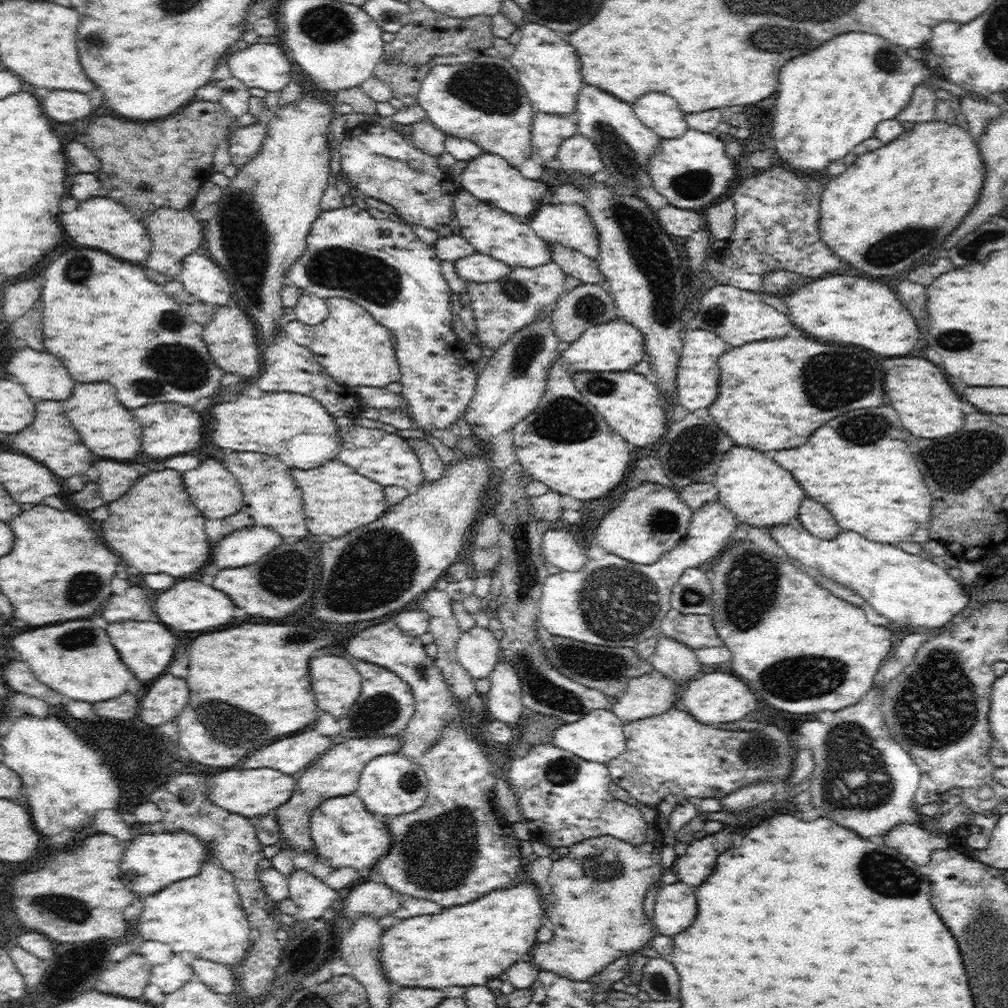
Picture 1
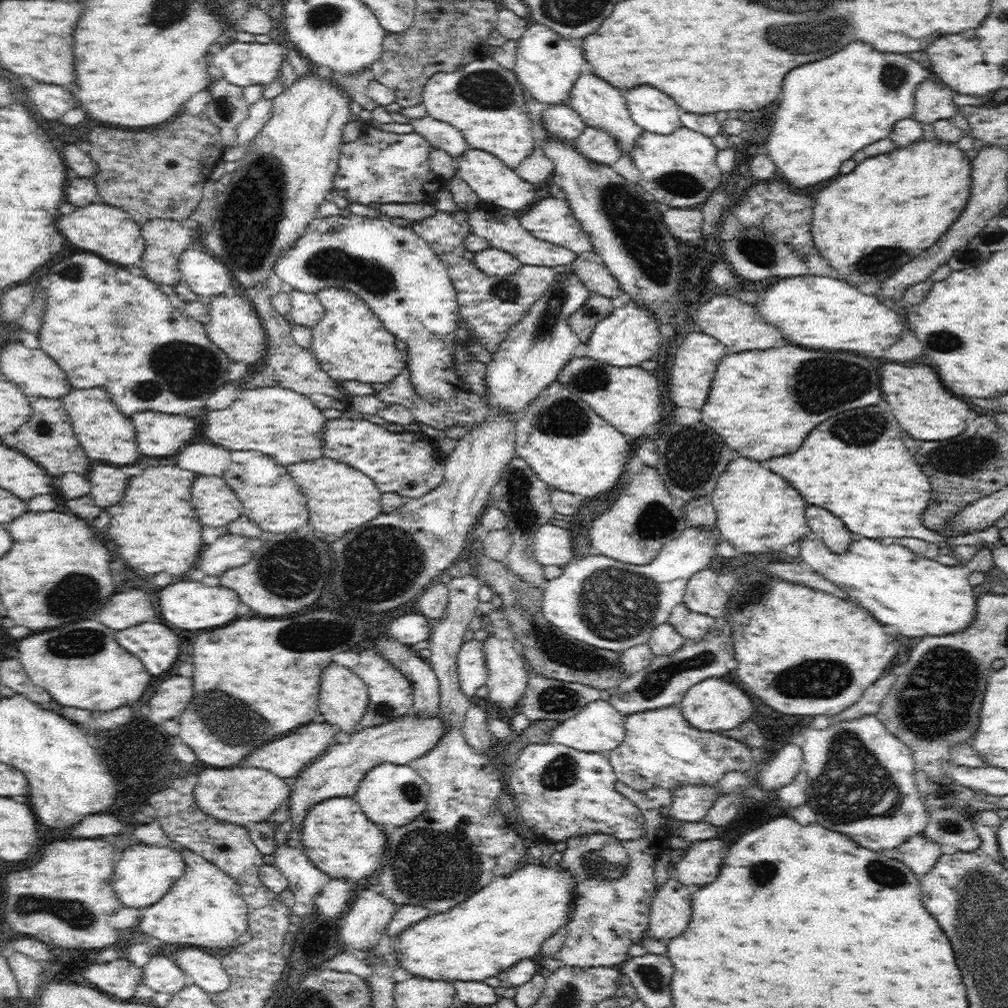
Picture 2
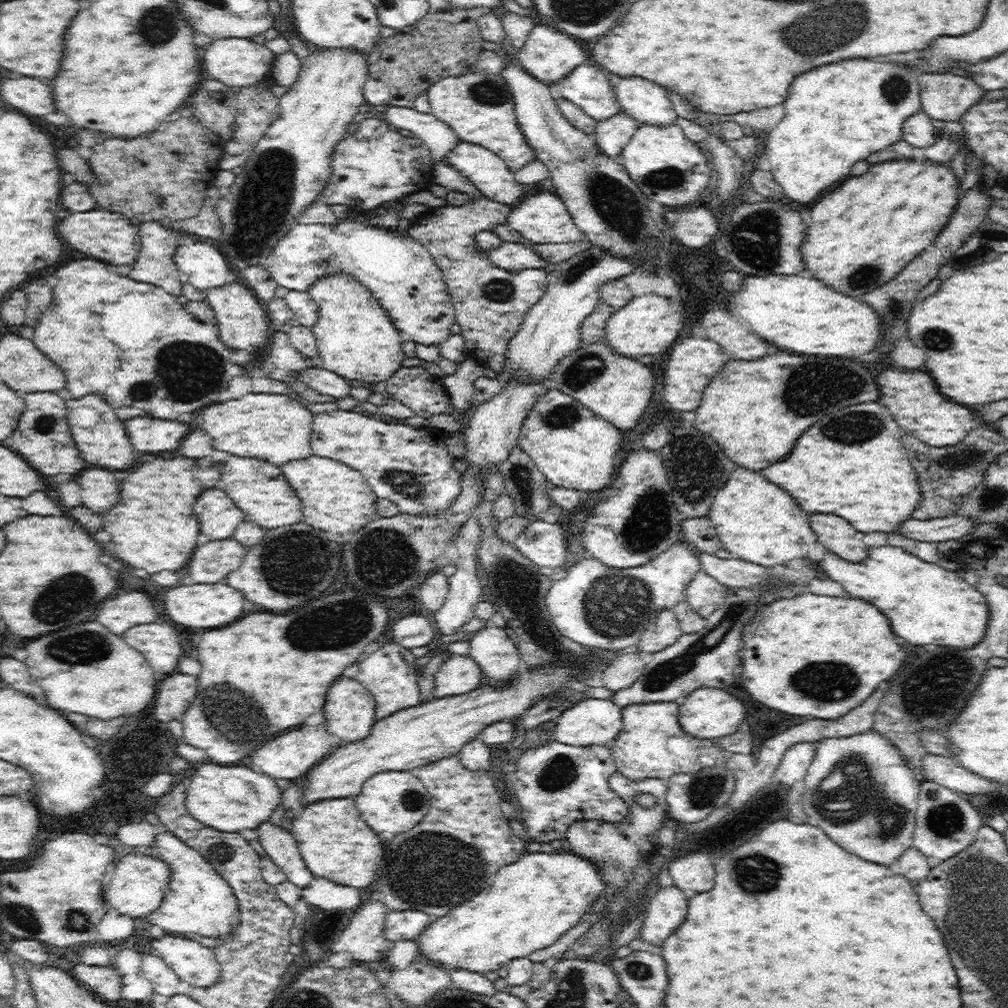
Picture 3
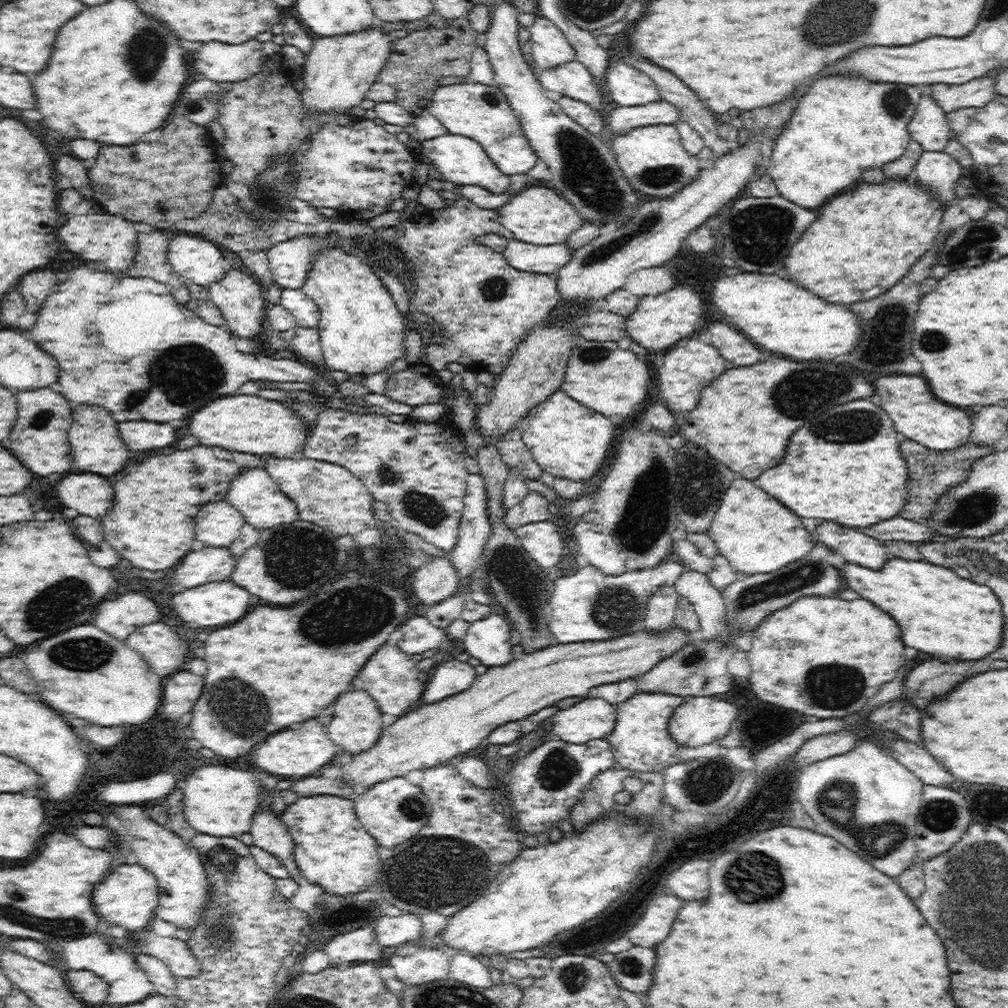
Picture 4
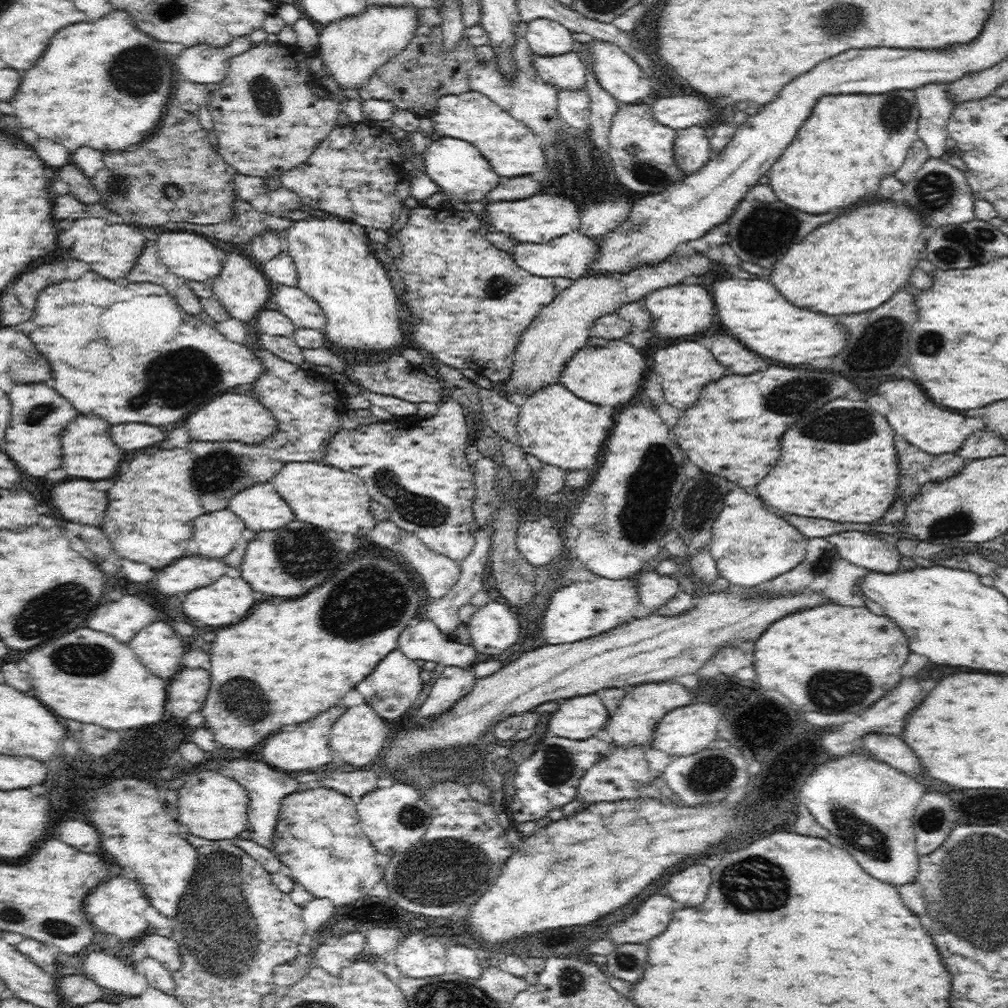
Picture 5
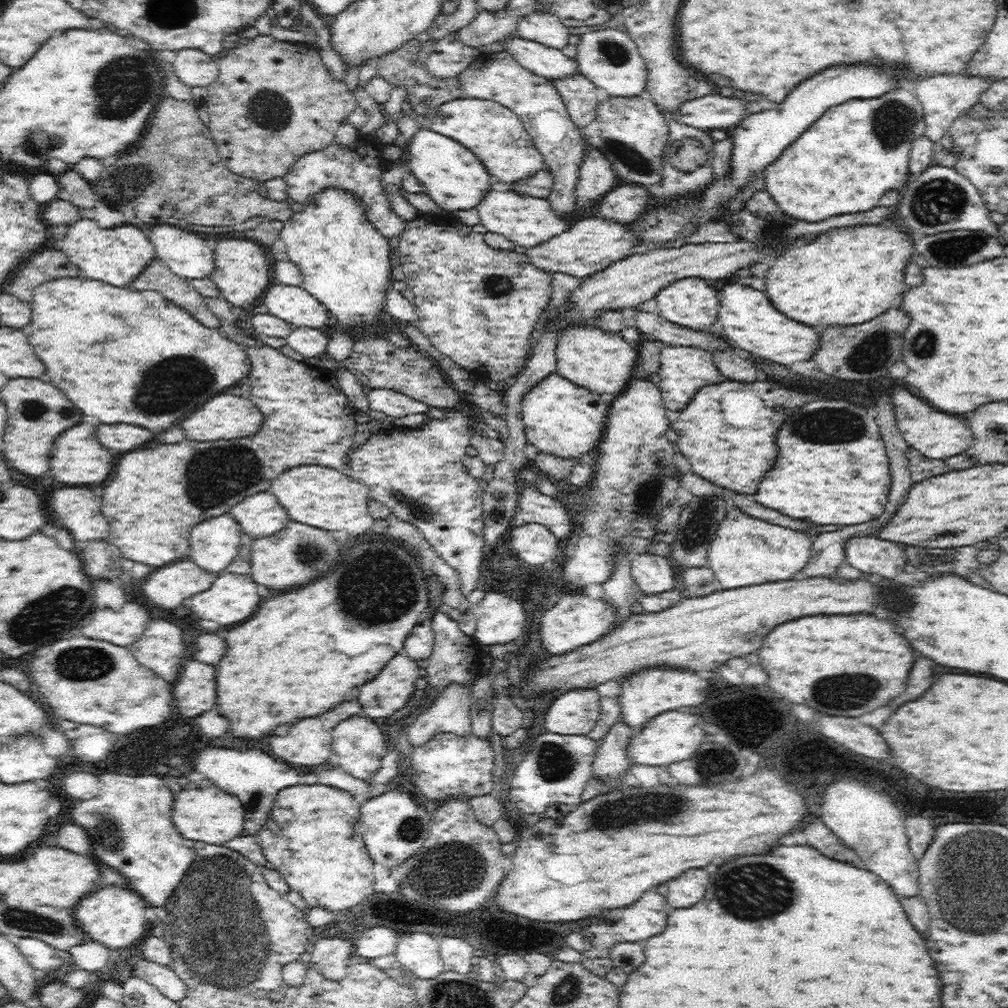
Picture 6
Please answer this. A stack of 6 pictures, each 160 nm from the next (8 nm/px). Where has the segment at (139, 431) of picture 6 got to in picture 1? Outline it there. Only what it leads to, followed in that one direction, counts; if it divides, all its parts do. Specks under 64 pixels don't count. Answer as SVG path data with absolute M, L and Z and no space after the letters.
M162 402L152 406L142 406L134 410L134 414L138 424L142 426L142 448L148 456L168 458L168 456L184 454L198 448L202 442L202 416L188 406Z

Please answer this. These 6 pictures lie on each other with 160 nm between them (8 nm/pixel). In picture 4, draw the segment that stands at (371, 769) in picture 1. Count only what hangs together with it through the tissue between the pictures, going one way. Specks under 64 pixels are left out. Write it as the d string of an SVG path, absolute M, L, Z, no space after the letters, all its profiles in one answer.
M406 777L388 778L377 782L369 787L365 794L360 792L356 800L358 820L368 830L368 834L372 834L384 848L394 848L415 837L420 828L426 826L431 812L431 802L421 787L411 784Z

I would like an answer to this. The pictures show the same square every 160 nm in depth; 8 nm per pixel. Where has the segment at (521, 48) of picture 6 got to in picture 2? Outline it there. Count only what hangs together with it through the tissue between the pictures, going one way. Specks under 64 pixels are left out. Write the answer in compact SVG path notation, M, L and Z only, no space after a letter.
M586 69L586 71L582 72L576 79L576 84L572 88L570 98L568 98L566 104L570 105L580 114L586 126L602 129L612 134L612 137L618 141L623 156L632 156L632 149L644 130L632 120L623 91L611 86L609 82L596 76L596 74L589 71L589 69Z

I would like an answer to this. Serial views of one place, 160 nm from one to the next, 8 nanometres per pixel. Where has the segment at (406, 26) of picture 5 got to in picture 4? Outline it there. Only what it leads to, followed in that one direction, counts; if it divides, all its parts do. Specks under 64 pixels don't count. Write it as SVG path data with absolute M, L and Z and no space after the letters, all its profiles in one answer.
M368 27L364 32L356 34L342 34L334 38L318 38L312 45L311 52L306 55L306 63L303 67L302 80L305 89L301 92L304 109L308 113L320 111L332 116L333 113L349 114L353 106L360 106L367 98L370 88L378 81L377 76L383 70L385 63L393 52L393 42L387 36L382 27Z

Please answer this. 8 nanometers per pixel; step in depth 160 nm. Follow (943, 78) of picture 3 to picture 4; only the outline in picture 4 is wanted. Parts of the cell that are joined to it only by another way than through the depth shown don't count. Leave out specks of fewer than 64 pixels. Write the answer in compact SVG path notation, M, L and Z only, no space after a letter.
M981 76L969 80L962 85L934 84L930 90L934 101L944 112L952 112L968 107L980 108L988 104L996 95L996 82L994 76Z

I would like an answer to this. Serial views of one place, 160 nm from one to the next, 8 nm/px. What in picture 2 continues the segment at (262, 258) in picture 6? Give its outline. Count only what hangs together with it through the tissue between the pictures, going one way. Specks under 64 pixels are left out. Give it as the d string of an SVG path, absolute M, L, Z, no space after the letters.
M226 296L211 297L209 304L210 321L205 325L206 334L218 345L232 362L245 362L250 366L266 355L266 331L249 297Z

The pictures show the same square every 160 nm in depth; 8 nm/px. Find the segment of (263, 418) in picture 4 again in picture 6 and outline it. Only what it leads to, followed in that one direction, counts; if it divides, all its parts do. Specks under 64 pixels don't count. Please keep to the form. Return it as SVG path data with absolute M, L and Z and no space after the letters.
M220 394L220 396L212 398L208 404L204 404L202 410L196 410L196 414L192 414L188 420L184 420L182 426L186 430L188 440L196 440L196 442L222 440L222 438L232 440L232 438L244 438L244 436L256 434L262 426L262 414L260 414L258 406L254 406L254 402L250 402L248 398Z

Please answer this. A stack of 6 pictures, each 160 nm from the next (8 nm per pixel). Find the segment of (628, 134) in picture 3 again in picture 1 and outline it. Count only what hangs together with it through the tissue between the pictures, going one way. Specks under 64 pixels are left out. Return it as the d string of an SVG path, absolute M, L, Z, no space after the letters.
M576 132L561 142L556 160L565 172L591 175L605 168L597 147L592 140Z

